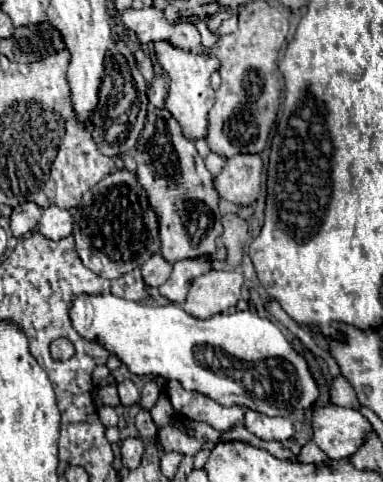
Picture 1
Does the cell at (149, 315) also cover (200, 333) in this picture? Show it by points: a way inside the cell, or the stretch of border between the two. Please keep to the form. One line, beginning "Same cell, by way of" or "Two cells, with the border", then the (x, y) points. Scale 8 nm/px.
Same cell, by way of (175, 331)

